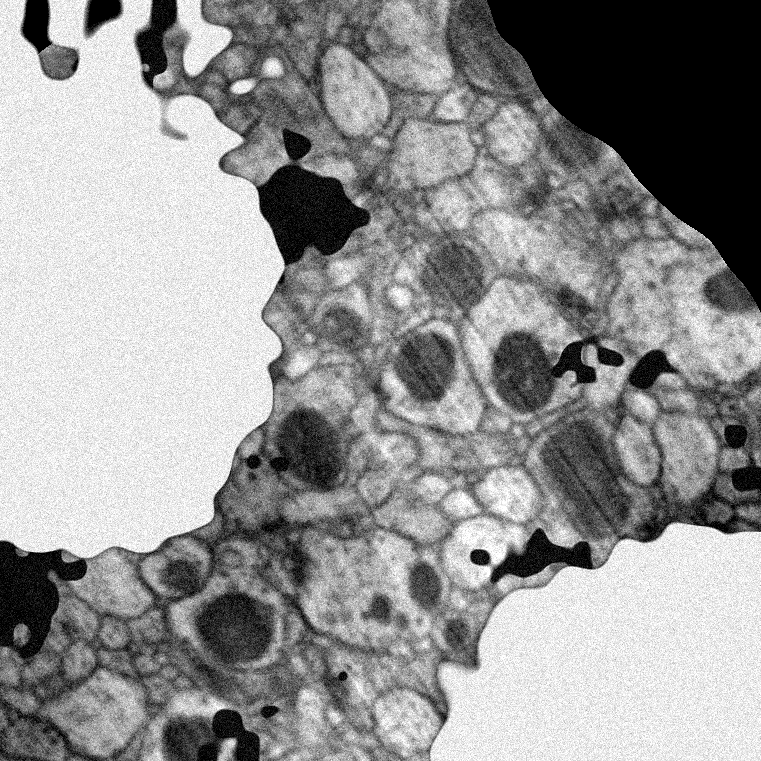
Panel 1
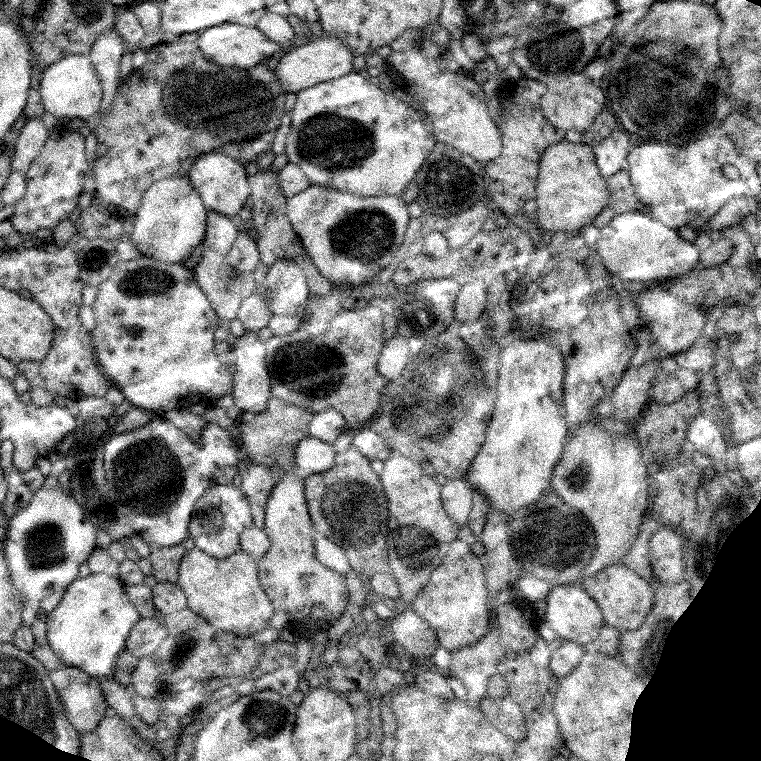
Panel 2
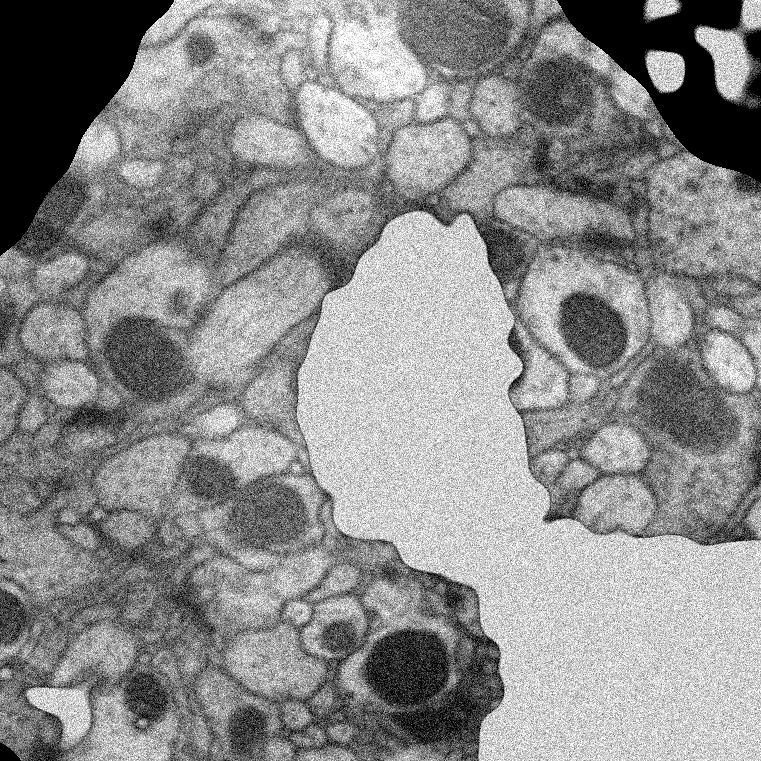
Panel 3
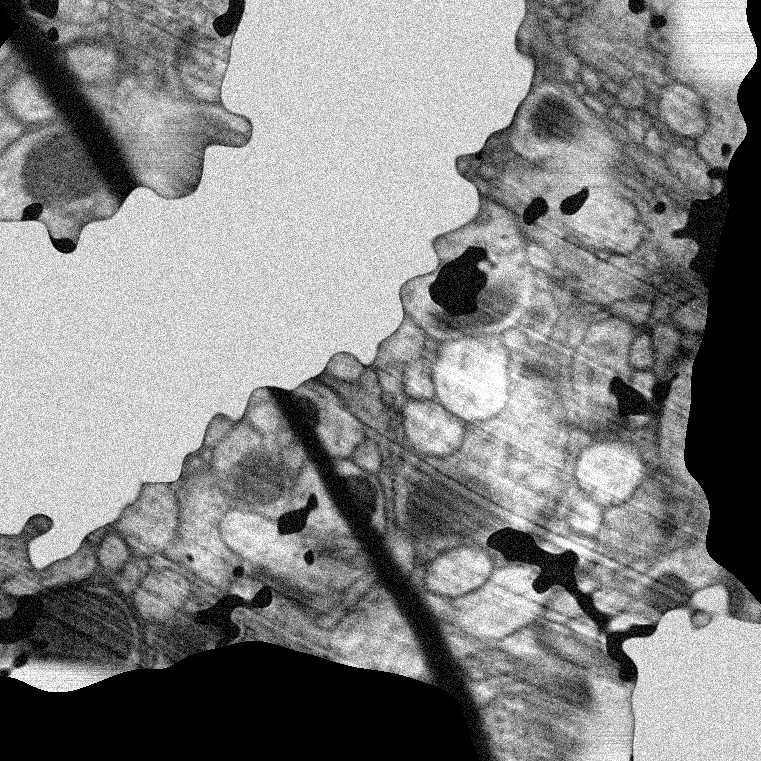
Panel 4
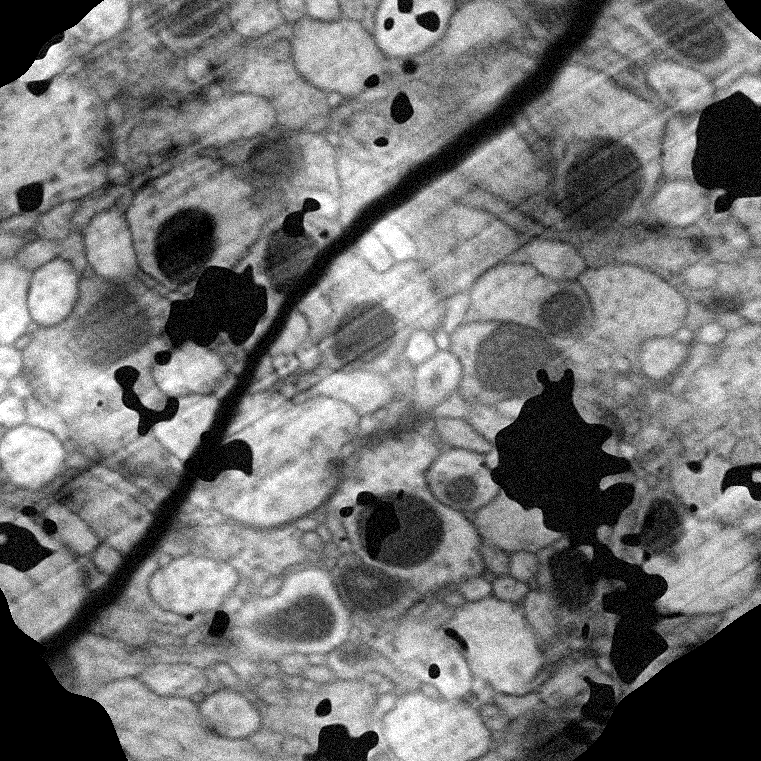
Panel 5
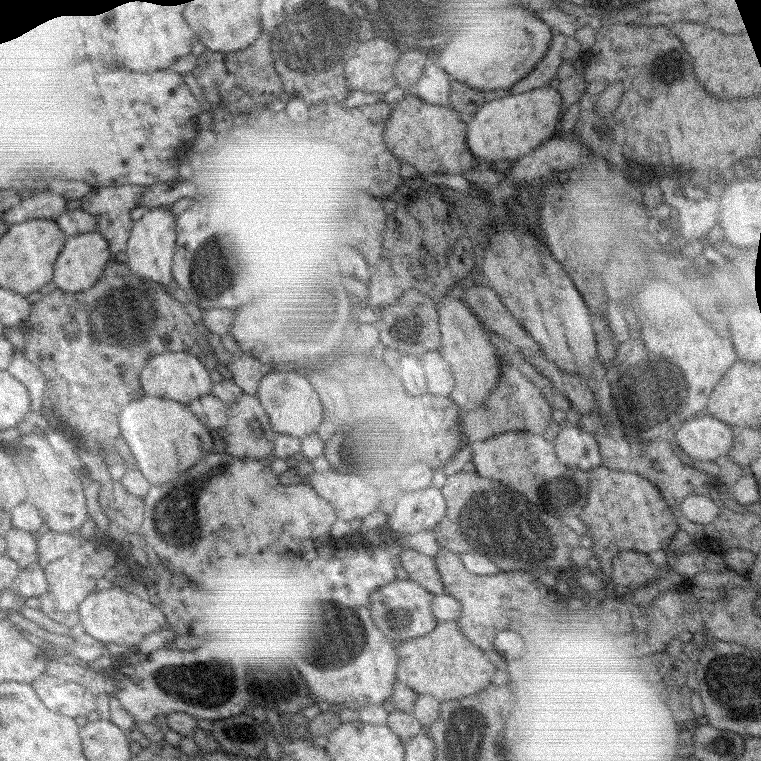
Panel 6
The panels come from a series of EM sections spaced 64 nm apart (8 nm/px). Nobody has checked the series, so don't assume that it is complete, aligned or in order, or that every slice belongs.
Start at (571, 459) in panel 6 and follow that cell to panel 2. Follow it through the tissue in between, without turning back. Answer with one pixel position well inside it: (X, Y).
(457, 498)

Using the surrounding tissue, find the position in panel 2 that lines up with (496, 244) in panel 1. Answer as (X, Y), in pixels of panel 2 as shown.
(467, 140)

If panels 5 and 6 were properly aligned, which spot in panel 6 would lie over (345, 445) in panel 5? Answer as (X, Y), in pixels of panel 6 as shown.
(311, 540)

